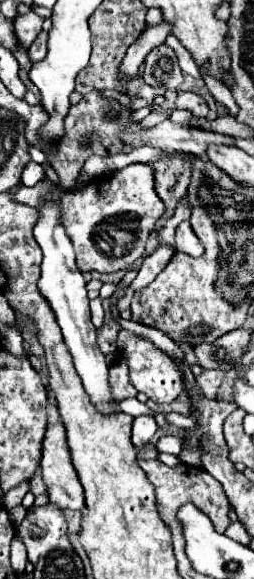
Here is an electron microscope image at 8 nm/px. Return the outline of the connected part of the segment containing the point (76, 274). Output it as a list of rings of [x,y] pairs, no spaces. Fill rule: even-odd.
[[[53,187],[49,193],[45,193],[43,205],[37,209],[39,211],[39,219],[37,225],[33,229],[35,233],[35,241],[39,243],[39,247],[43,249],[43,263],[41,269],[45,269],[45,275],[41,275],[39,279],[39,293],[45,297],[45,301],[51,305],[56,321],[63,333],[65,345],[73,357],[73,365],[83,381],[83,387],[91,399],[91,403],[96,406],[101,415],[111,415],[111,413],[127,413],[131,417],[139,417],[139,415],[149,415],[151,411],[147,409],[145,403],[141,403],[139,399],[125,399],[125,401],[117,401],[111,395],[108,370],[109,366],[105,361],[105,355],[99,351],[97,347],[97,333],[95,327],[91,323],[91,313],[89,313],[89,299],[87,299],[87,289],[85,289],[85,279],[81,275],[81,271],[75,265],[75,251],[71,245],[71,239],[65,233],[65,227],[61,223],[61,187]]]

